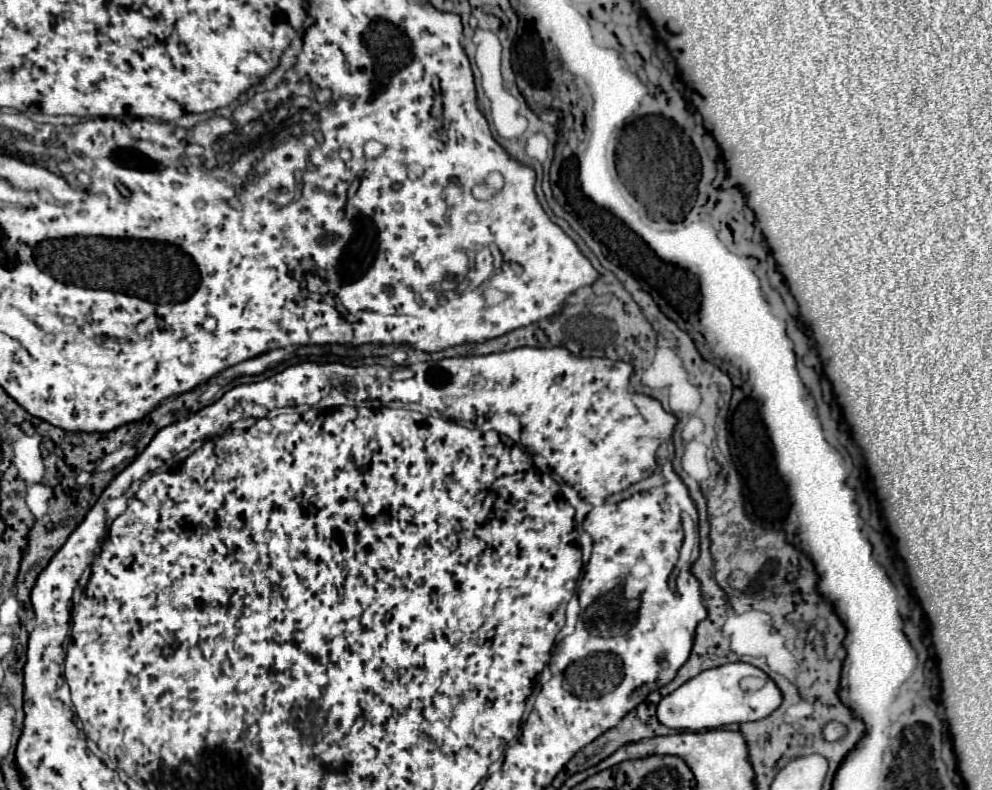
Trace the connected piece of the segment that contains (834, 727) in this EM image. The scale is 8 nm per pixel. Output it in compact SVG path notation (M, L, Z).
M836 721L828 722L822 731L824 739L828 742L836 742L840 738L844 738L848 734L848 728L844 724L840 724Z

